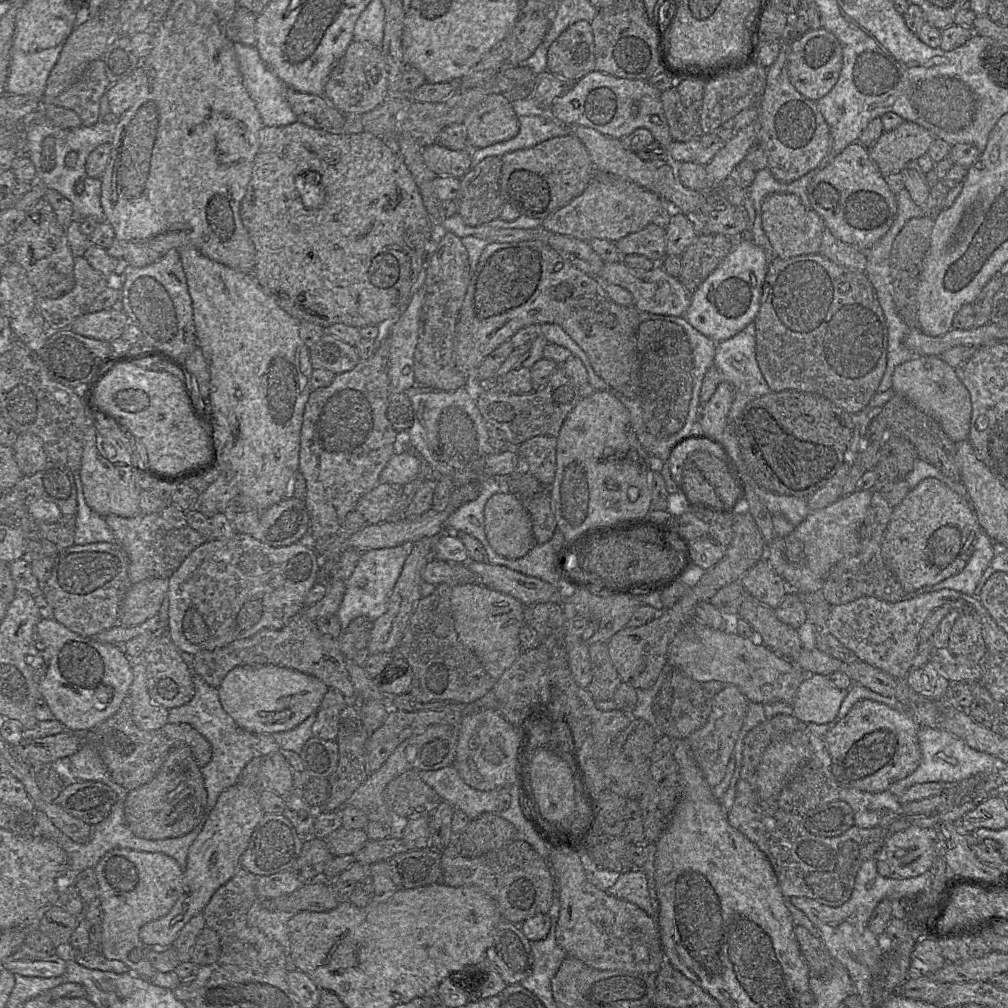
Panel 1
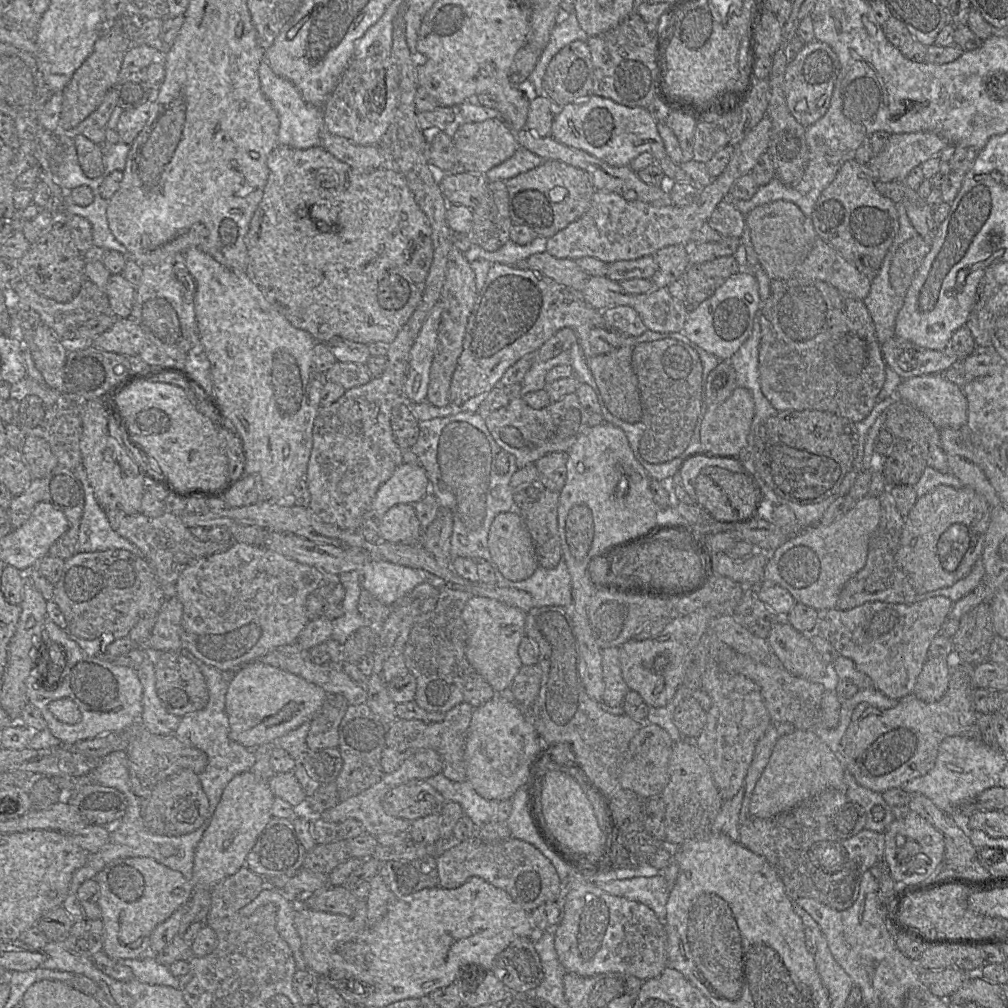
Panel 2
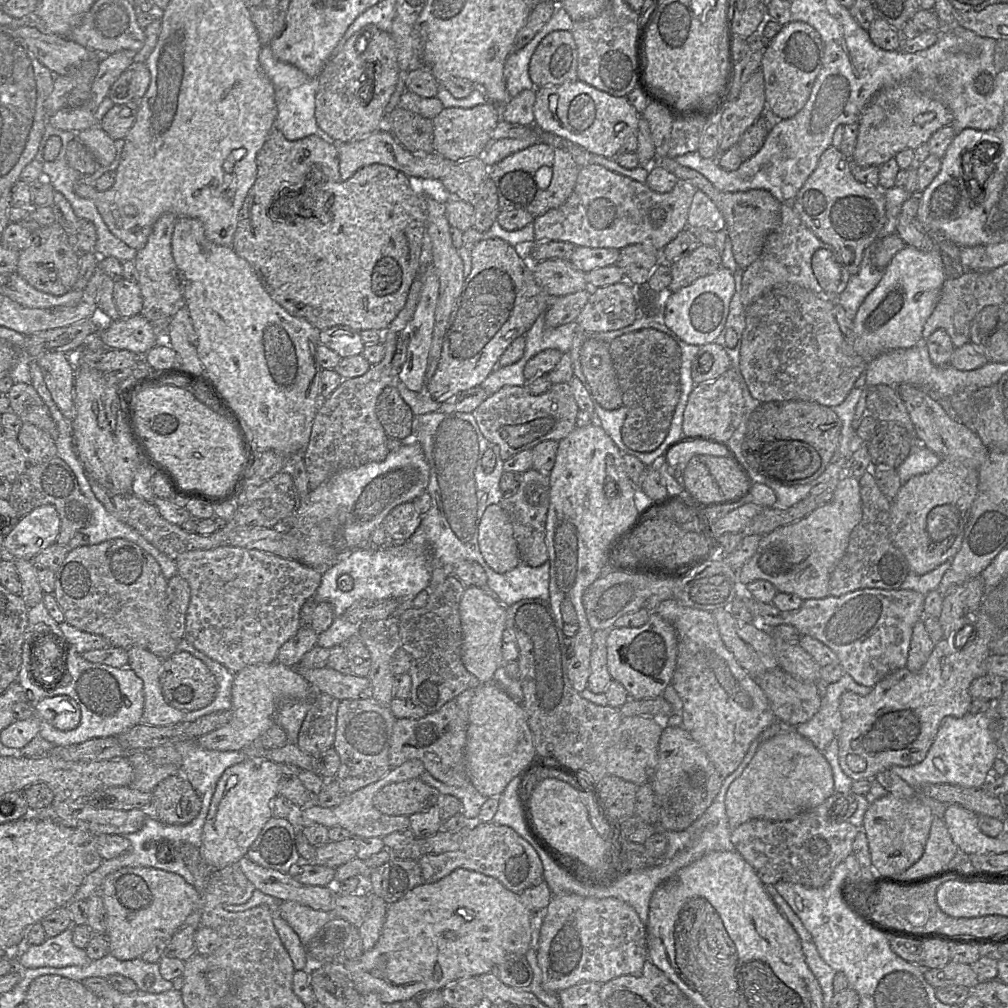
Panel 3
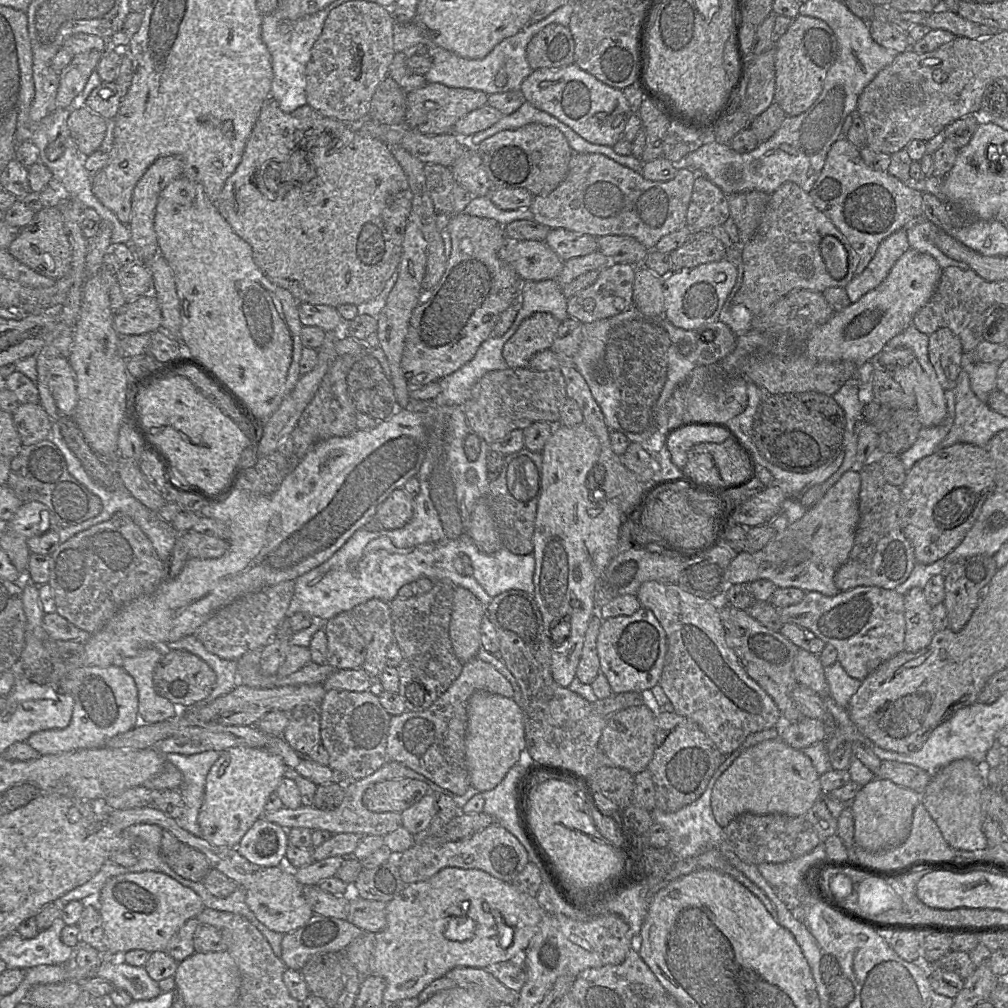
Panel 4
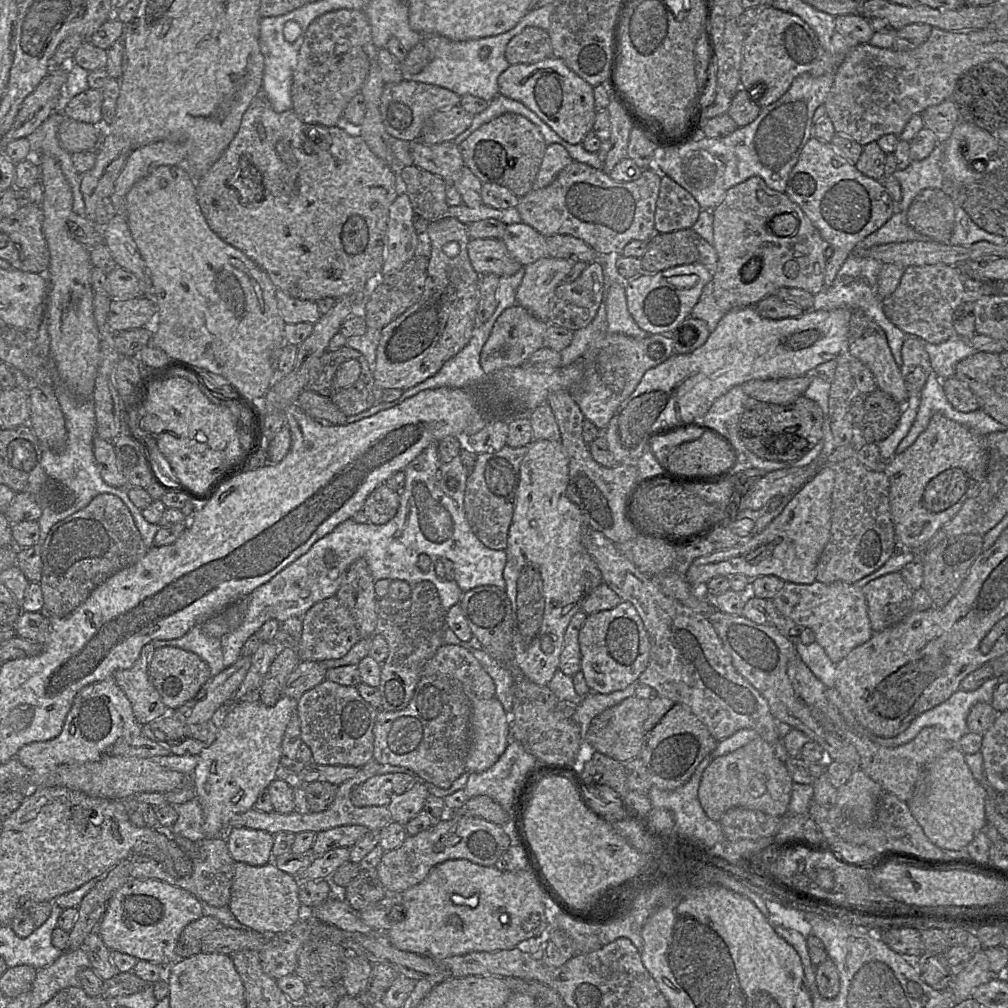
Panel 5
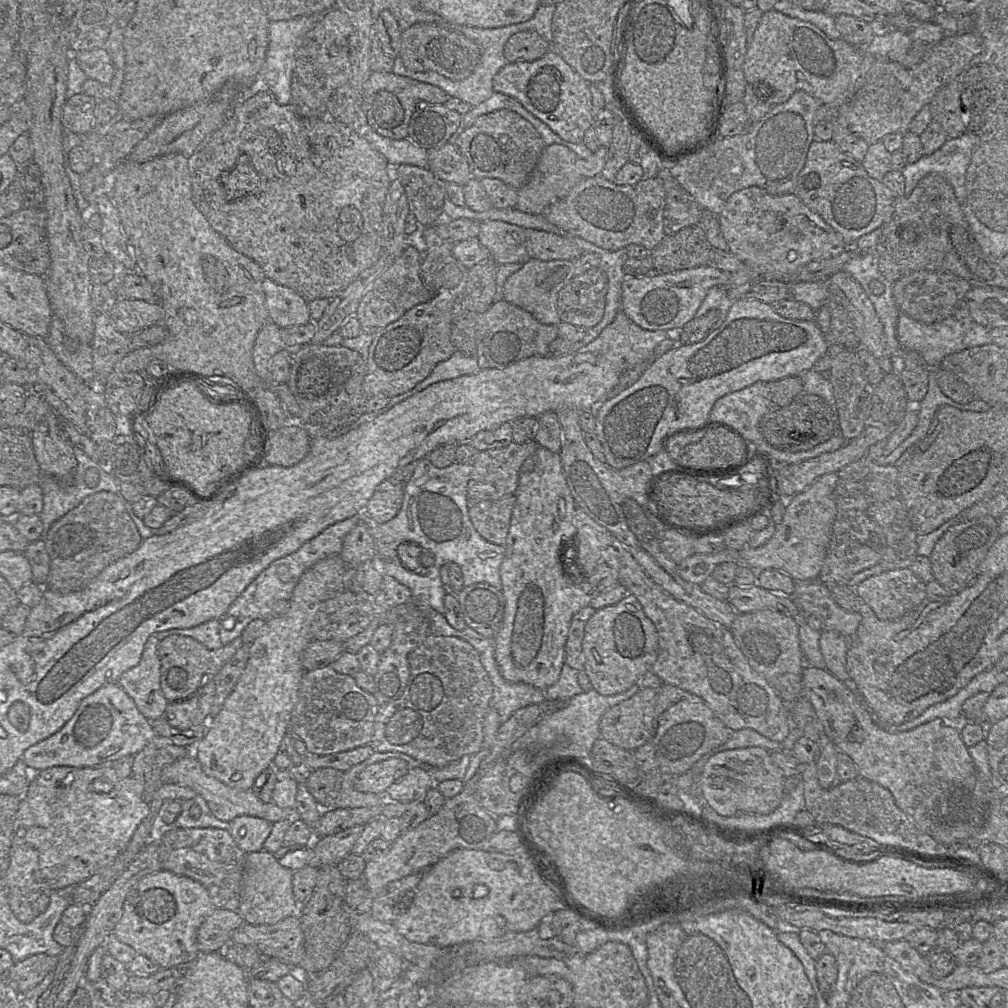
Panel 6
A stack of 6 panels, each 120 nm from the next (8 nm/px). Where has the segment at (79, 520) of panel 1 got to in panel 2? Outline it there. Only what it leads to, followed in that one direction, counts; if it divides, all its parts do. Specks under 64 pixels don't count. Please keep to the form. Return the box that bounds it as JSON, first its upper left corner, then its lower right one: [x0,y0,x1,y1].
[76,480,135,552]

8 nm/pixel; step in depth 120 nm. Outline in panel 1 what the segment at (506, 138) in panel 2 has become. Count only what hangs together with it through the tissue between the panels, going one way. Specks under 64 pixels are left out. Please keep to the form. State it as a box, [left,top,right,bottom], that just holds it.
[463,94,519,150]

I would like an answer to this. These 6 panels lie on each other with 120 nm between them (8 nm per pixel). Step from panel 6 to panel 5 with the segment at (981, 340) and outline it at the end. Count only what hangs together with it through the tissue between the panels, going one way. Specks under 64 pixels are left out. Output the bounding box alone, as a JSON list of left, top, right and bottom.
[925,335,976,381]

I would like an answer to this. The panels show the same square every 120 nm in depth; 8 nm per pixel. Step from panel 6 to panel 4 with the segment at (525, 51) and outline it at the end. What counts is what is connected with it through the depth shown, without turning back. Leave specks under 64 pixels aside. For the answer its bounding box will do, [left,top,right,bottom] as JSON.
[527,24,575,70]

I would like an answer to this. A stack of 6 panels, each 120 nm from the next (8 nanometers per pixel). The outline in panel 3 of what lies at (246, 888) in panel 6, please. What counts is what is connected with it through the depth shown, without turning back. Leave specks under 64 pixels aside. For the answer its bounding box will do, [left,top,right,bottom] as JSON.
[279,901,332,947]

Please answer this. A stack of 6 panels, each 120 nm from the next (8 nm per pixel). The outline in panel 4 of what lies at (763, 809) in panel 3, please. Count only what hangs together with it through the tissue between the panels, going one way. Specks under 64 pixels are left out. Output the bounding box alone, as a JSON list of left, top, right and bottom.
[711,739,822,828]

